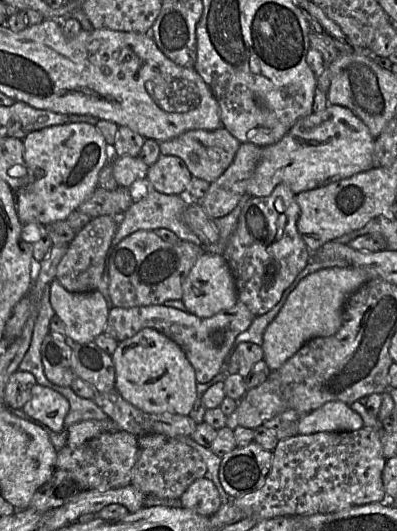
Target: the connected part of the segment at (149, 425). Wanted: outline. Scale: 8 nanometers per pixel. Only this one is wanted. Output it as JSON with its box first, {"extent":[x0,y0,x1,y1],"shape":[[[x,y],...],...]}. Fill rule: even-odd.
{"extent":[93,388,197,438],"shape":[[[115,388],[96,392],[93,401],[118,426],[118,430],[136,437],[147,434],[162,434],[167,438],[190,437],[197,427],[189,415],[143,412],[124,400]]]}

